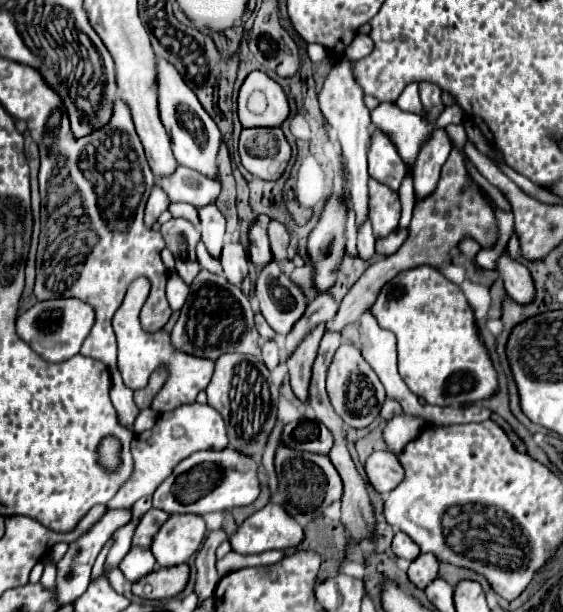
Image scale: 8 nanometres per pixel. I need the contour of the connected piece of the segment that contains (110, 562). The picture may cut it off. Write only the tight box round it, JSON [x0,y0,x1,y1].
[106,518,140,568]

